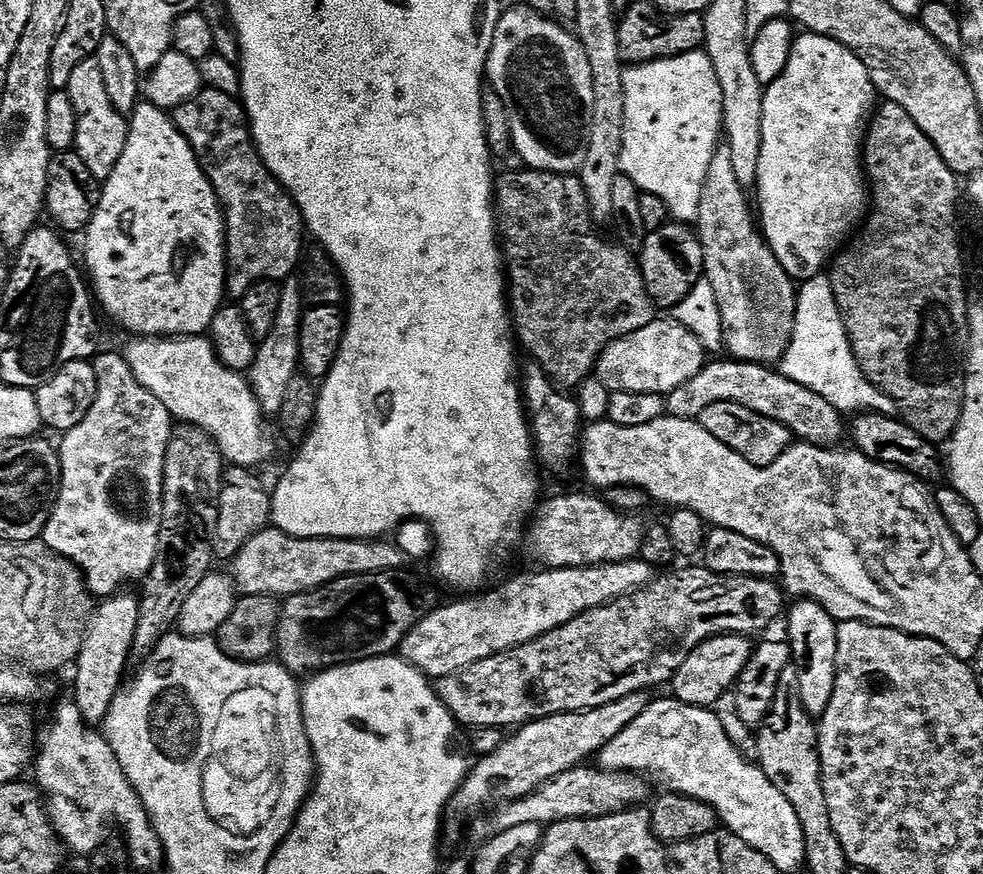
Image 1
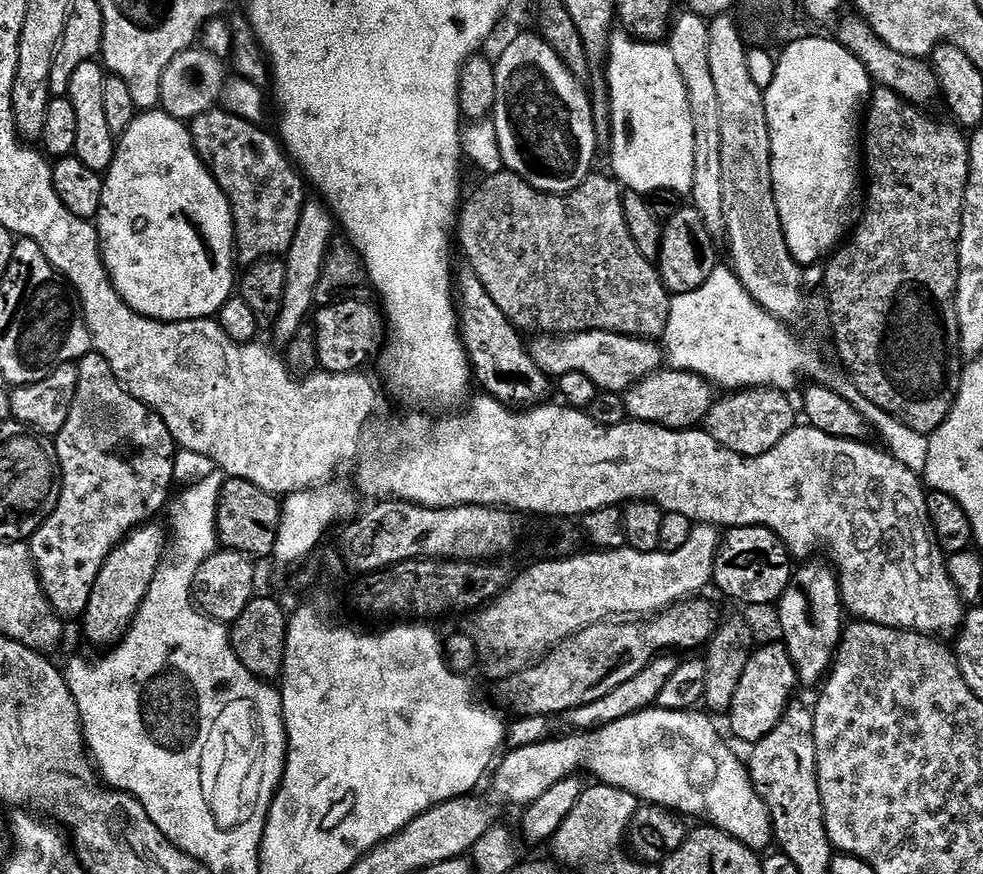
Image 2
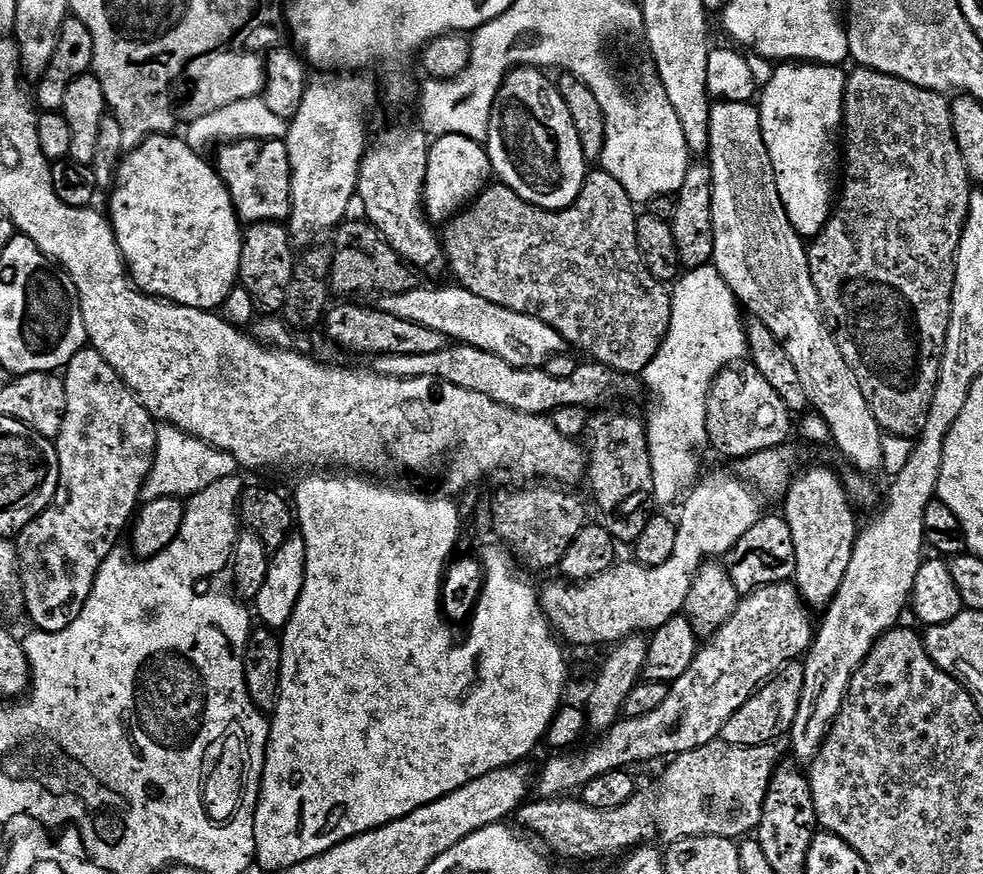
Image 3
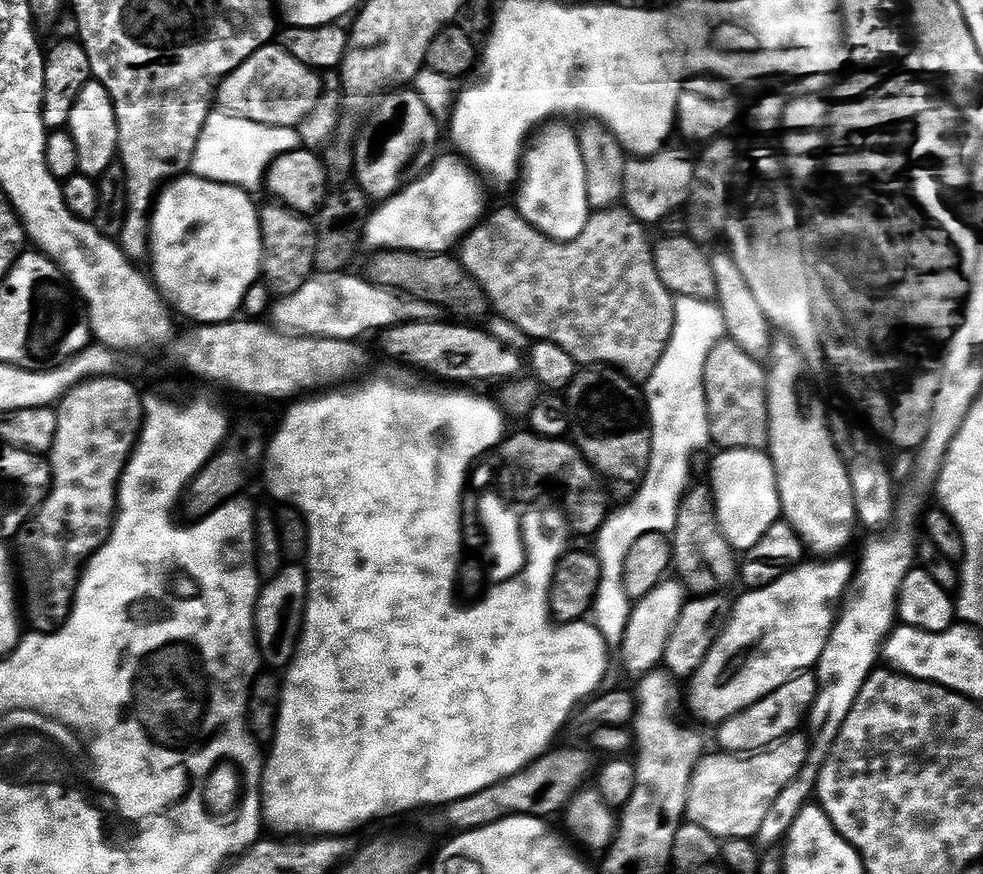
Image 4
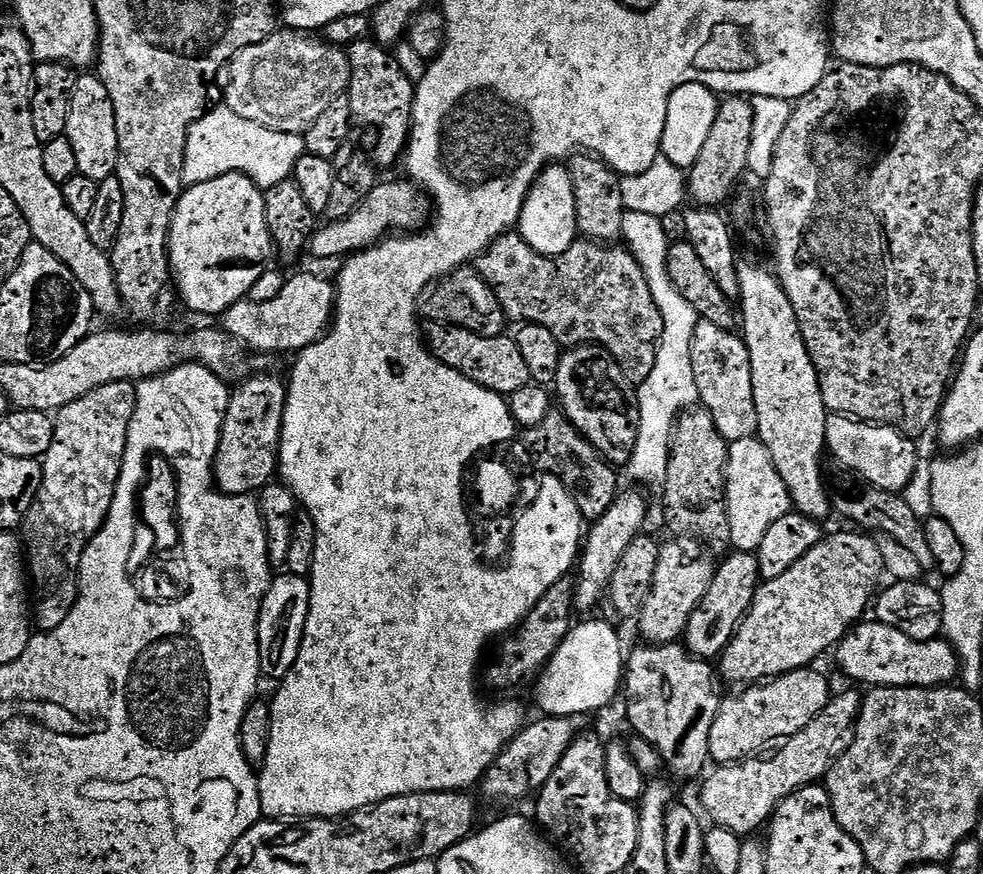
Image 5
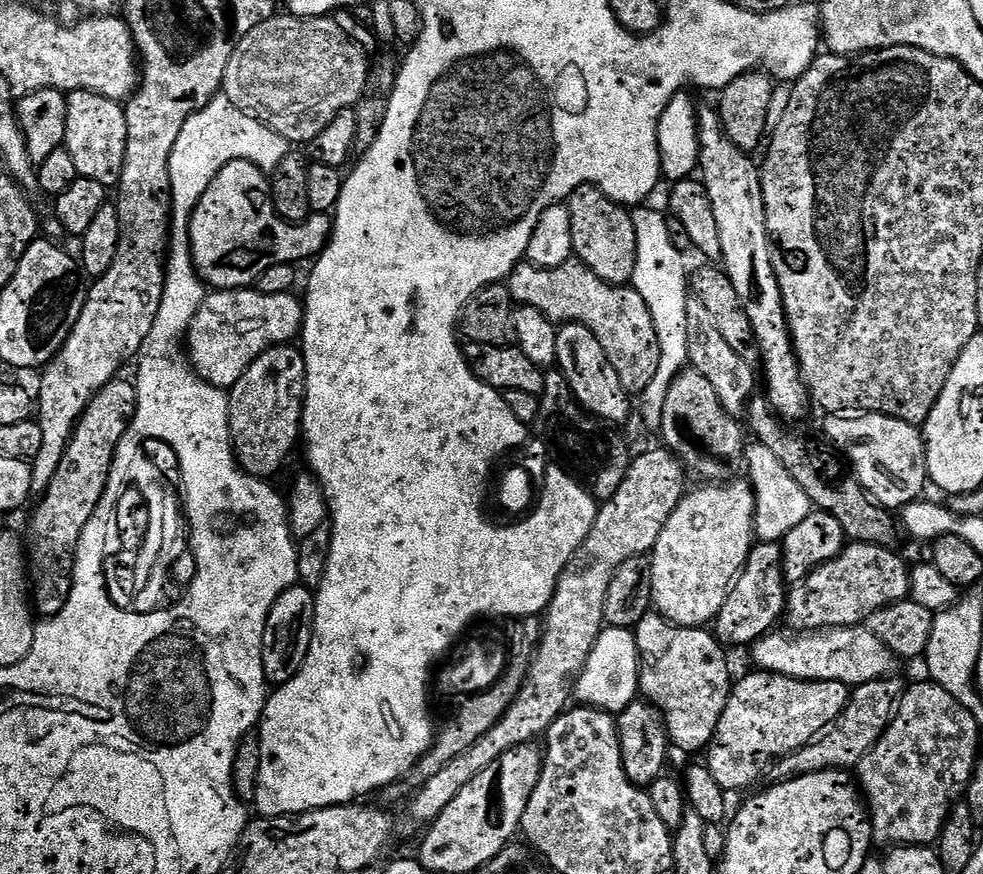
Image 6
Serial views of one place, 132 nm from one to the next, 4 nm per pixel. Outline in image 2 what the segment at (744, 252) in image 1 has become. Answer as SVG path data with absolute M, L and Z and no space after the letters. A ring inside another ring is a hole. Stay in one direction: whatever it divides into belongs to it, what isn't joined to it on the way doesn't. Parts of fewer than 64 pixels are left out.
M691 10L675 17L666 43L678 62L678 70L686 82L690 110L694 118L694 186L690 193L691 207L702 214L714 238L725 235L722 200L722 117L718 104L717 87L710 72L708 33L709 21Z

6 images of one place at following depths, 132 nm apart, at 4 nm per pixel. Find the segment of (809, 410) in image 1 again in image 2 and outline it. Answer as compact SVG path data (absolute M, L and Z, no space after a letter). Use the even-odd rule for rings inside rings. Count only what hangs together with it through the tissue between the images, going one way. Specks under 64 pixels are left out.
M671 366L661 367L659 372L652 372L646 378L642 378L623 393L623 397L624 411L632 420L677 430L695 429L699 425L696 423L699 420L701 423L707 417L718 399L710 381L703 380L696 372L680 372Z

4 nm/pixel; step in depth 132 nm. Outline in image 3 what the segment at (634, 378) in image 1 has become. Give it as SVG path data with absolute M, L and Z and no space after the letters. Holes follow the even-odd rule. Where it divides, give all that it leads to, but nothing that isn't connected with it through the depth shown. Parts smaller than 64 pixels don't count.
M417 286L397 296L386 296L382 300L383 311L389 312L394 318L402 318L406 322L414 322L418 326L426 326L426 330L438 330L449 341L469 344L478 350L492 352L498 358L510 362L515 368L544 368L552 363L557 356L565 351L566 342L546 322L538 318L530 318L526 314L518 314L514 310L506 310L494 302L486 302L486 298L478 298L469 288L423 288Z

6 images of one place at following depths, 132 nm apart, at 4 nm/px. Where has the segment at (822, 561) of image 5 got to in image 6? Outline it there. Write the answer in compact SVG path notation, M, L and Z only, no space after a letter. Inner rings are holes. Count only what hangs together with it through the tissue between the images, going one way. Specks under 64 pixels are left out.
M859 542L849 543L843 551L835 557L835 559L824 564L820 568L816 568L807 578L804 579L800 584L795 585L787 593L786 596L786 624L792 628L792 630L799 630L801 633L814 633L825 629L835 629L835 628L854 628L863 625L868 619L870 619L875 612L882 610L883 608L889 608L892 604L898 604L903 600L909 599L912 590L912 577L910 575L909 565L904 565L904 560L896 552L891 552L893 549L891 547L882 544L861 544Z

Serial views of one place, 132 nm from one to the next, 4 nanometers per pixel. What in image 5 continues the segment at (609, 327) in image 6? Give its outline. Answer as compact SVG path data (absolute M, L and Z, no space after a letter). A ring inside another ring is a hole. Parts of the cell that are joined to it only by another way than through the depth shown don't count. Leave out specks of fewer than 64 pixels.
M510 231L505 232L503 236L499 236L482 255L476 257L474 267L480 277L494 290L494 294L498 298L502 310L508 315L509 321L515 322L517 325L537 324L538 326L546 326L546 330L550 330L550 334L554 334L554 338L558 338L558 342L565 349L578 348L582 344L595 344L597 348L605 348L616 359L622 374L626 374L629 382L634 386L639 386L642 382L646 382L646 378L654 375L654 362L658 354L658 346L666 336L664 314L658 310L658 306L654 302L654 294L650 294L650 286L646 282L646 274L642 274L642 266L635 256L632 255L627 247L616 247L620 246L609 246L604 242L578 238L572 243L570 250L566 250L561 256L543 256L535 252L519 234L515 231Z

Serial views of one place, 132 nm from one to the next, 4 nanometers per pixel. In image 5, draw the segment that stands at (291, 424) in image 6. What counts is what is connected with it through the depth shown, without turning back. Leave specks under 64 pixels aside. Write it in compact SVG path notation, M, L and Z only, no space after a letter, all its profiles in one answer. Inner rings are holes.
M252 374L231 389L213 468L217 491L228 496L252 496L273 483L278 472L280 431L287 401L288 385L276 376Z

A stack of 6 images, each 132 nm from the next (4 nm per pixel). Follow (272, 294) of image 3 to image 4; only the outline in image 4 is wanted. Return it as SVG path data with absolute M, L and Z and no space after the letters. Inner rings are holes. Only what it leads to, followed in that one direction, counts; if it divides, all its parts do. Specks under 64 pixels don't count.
M268 202L268 205L259 209L260 214L260 241L262 242L262 250L264 251L264 261L260 263L260 275L262 277L262 284L265 284L270 291L273 292L273 297L279 298L282 296L289 296L298 290L302 290L302 286L314 275L316 263L314 262L314 250L316 249L316 229L313 221L307 215L291 211L283 206L277 206L275 203Z

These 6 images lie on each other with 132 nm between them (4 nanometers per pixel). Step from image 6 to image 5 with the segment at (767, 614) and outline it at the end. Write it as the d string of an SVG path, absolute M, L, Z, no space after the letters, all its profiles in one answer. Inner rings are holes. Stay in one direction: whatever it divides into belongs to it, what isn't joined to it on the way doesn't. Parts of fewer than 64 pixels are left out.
M733 551L721 560L724 561L719 561L716 577L710 584L710 590L706 590L706 598L702 598L694 614L690 614L690 622L682 637L692 655L709 662L715 661L728 647L736 635L736 629L744 623L744 617L752 608L752 599L756 597L756 589L762 583L760 567L753 553Z

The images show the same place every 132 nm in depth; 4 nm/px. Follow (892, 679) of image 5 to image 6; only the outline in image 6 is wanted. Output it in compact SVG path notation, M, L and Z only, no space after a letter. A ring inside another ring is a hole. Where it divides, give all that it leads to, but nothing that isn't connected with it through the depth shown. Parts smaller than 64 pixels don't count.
M864 626L825 629L792 635L794 638L778 633L764 636L751 647L753 665L757 669L795 680L842 682L853 688L891 677L899 664L893 652Z

